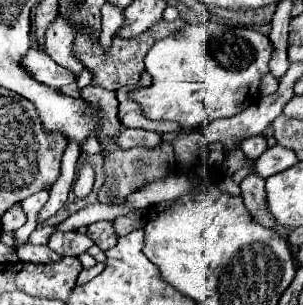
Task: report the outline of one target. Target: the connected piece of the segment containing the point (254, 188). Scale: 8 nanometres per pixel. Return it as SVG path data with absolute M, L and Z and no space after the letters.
M251 172L243 182L241 182L241 196L245 200L247 210L253 214L253 218L273 230L279 230L281 236L287 238L287 228L277 228L277 224L271 224L271 216L267 216L267 208L265 208L265 180L257 174Z

